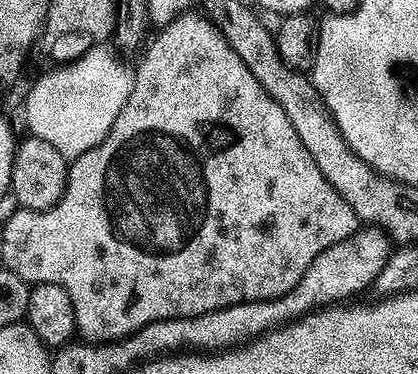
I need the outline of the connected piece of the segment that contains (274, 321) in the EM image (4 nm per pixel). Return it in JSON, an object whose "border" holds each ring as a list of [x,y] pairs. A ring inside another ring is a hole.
{"border":[[[362,226],[351,237],[319,253],[319,257],[311,261],[307,273],[303,273],[303,277],[299,279],[299,285],[283,293],[283,297],[236,303],[195,317],[155,321],[139,333],[141,351],[149,355],[145,357],[157,357],[162,353],[220,353],[231,351],[235,347],[244,347],[246,343],[253,342],[269,331],[296,323],[304,315],[318,309],[344,304],[344,299],[349,299],[368,287],[372,288],[383,265],[387,265],[390,254],[389,236],[375,226]]]}

